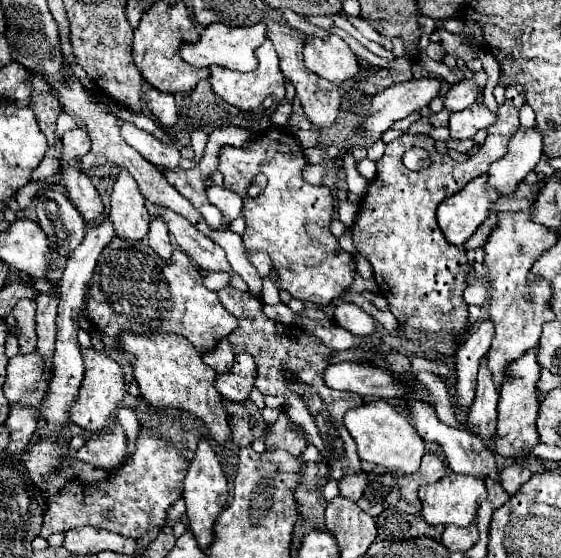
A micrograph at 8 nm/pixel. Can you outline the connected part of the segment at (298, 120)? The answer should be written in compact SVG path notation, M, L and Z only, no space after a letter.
M294 104L294 114L292 114L292 118L290 118L290 124L296 127L296 129L310 130L310 128L314 128L312 122L304 116L300 104Z

